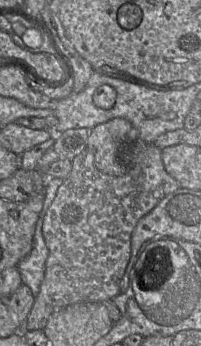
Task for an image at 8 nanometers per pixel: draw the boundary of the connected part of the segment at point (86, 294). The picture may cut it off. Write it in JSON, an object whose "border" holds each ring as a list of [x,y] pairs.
{"border":[[[135,140],[121,149],[125,173],[110,176],[95,167],[94,153],[86,148],[72,159],[72,170],[62,181],[56,196],[43,217],[42,234],[49,254],[44,277],[24,330],[43,330],[50,315],[58,309],[79,302],[108,302],[122,293],[122,280],[131,256],[131,235],[138,221],[166,195],[180,188],[164,169],[161,150],[151,143]]]}

